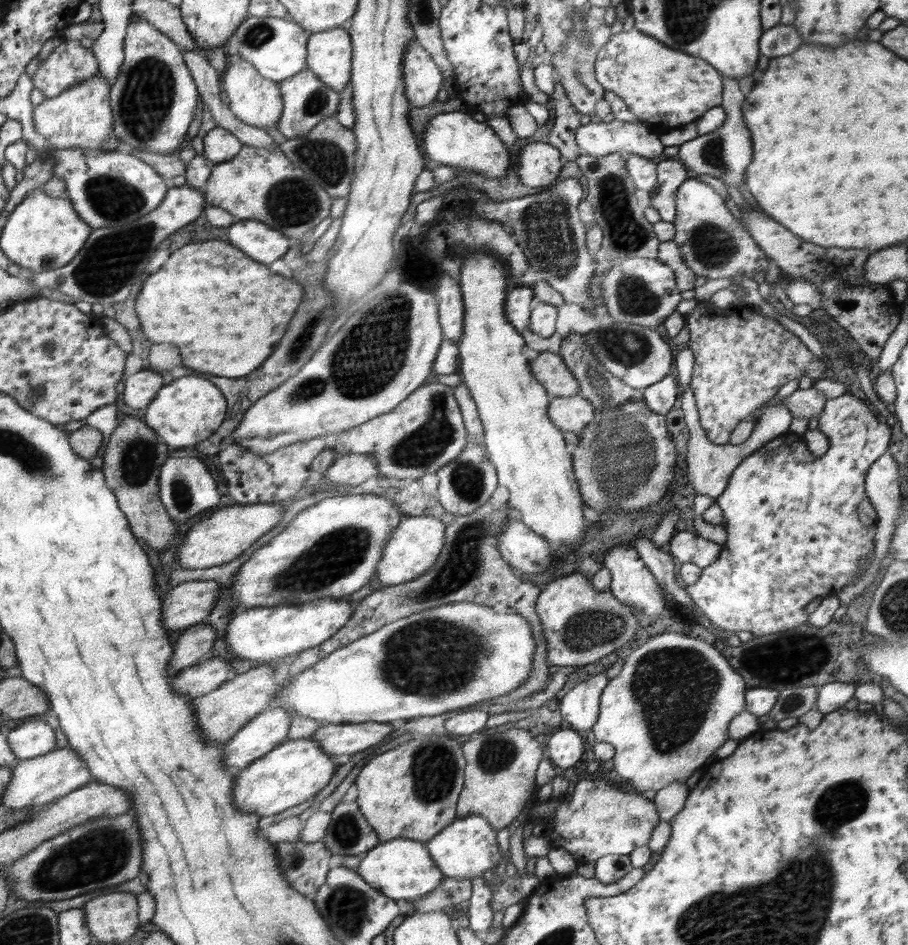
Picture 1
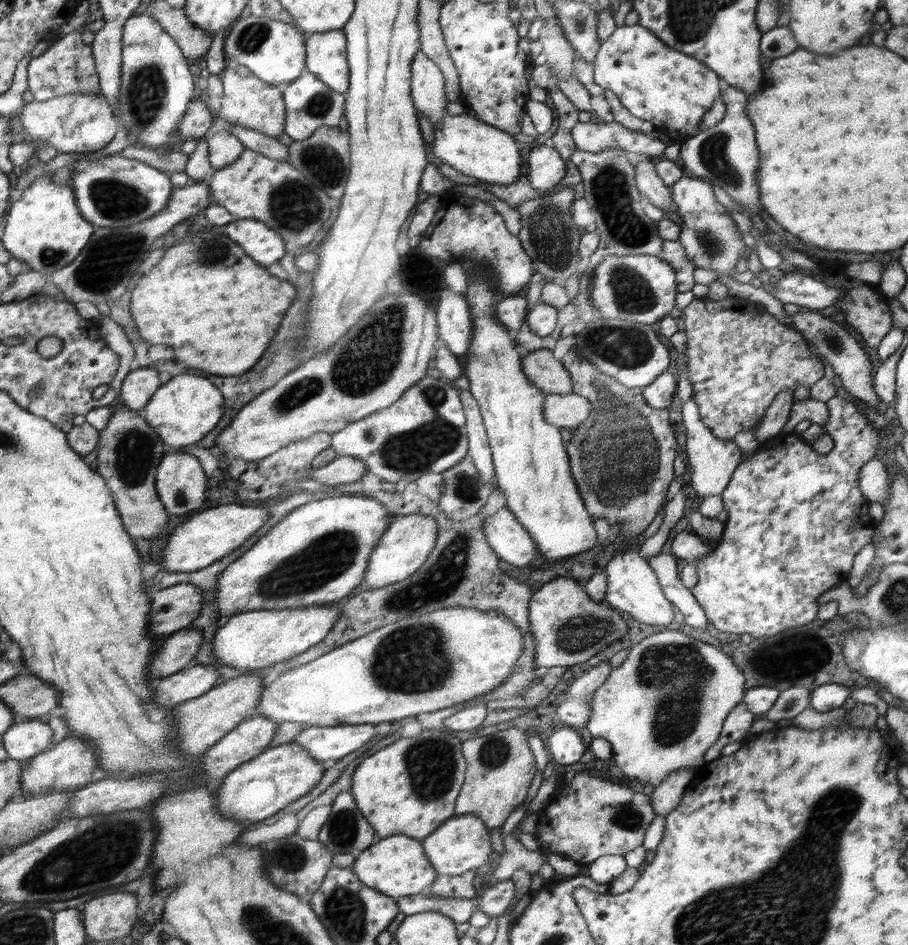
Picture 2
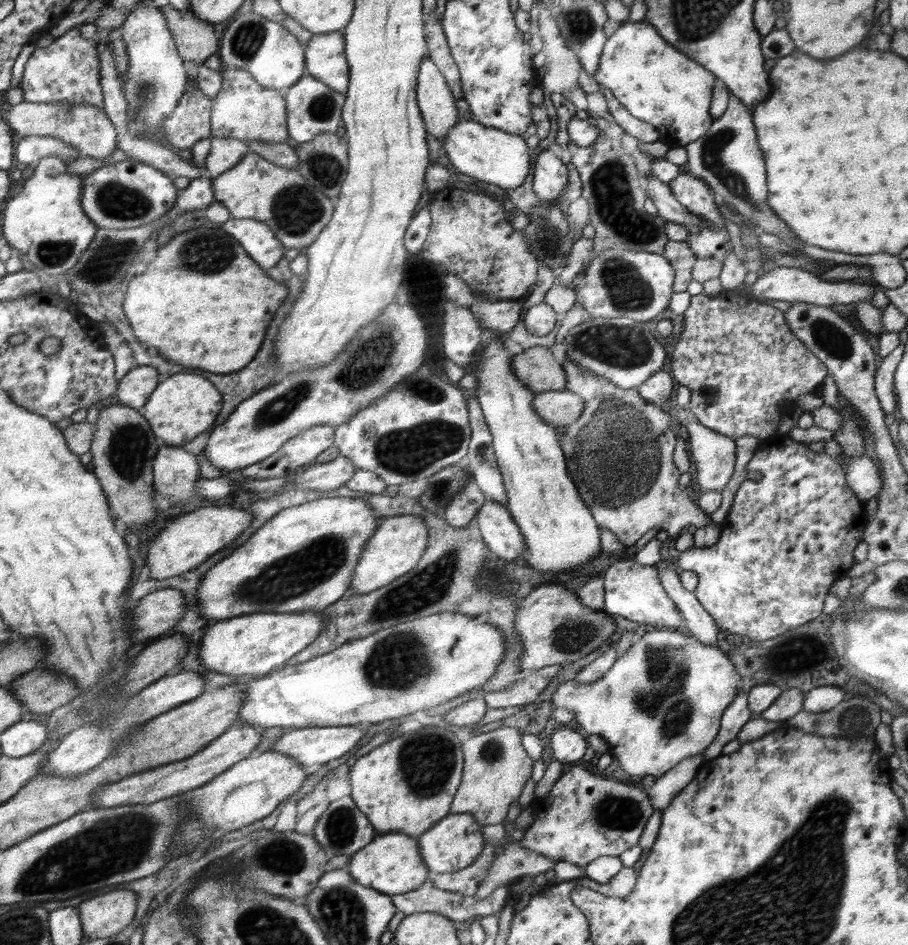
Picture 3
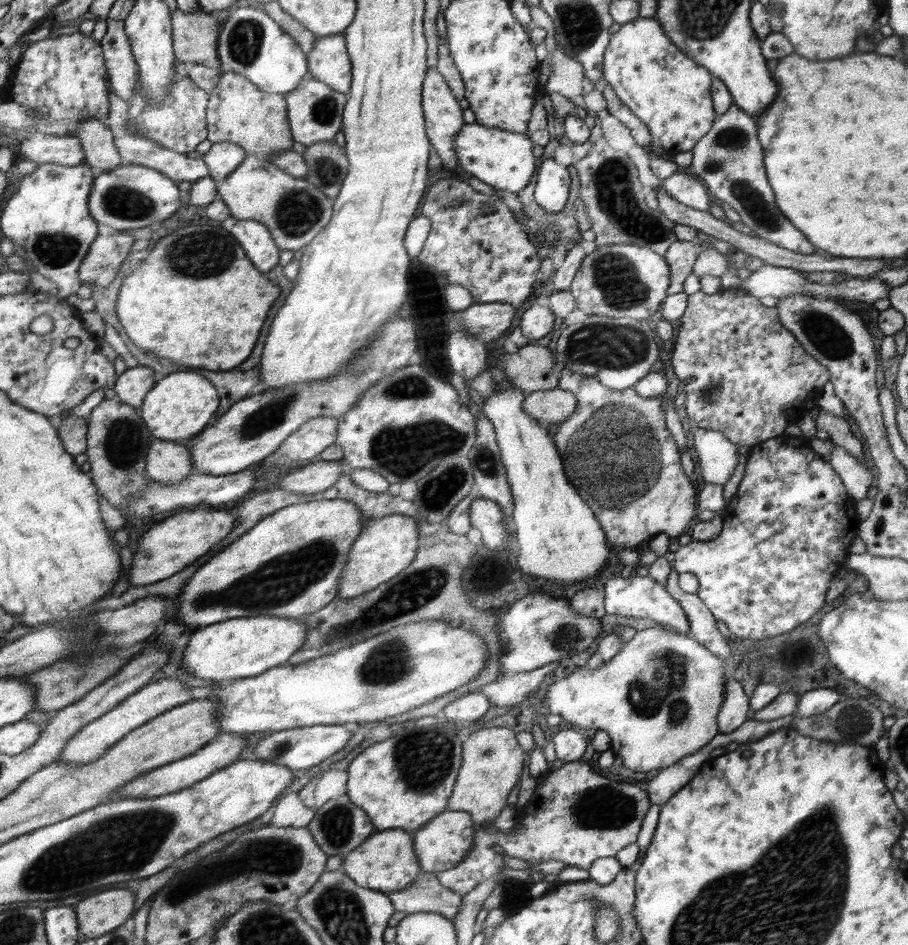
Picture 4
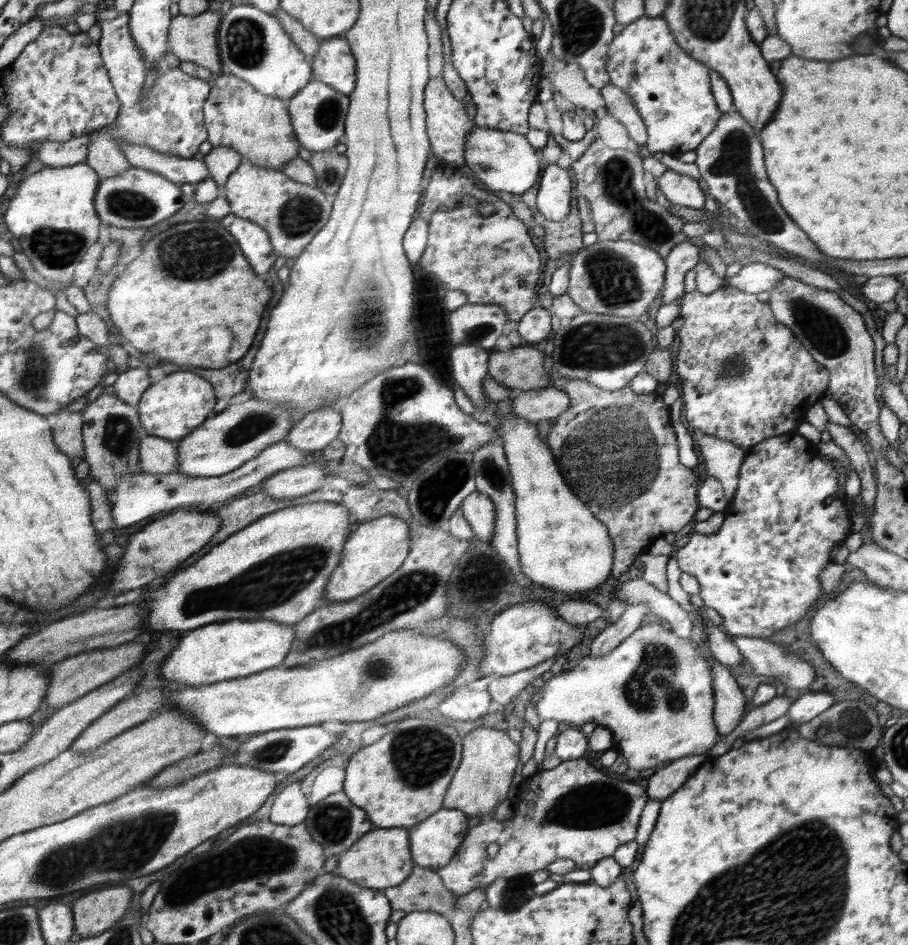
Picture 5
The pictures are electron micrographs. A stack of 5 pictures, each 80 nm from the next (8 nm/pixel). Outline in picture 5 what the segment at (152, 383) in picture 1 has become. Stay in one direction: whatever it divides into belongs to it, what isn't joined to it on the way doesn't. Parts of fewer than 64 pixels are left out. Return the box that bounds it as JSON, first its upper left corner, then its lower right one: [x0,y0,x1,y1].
[110,368,150,407]

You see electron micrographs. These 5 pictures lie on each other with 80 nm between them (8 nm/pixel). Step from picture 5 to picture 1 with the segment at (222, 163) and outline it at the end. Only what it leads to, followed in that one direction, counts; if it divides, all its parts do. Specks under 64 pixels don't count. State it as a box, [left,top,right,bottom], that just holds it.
[203,127,244,163]

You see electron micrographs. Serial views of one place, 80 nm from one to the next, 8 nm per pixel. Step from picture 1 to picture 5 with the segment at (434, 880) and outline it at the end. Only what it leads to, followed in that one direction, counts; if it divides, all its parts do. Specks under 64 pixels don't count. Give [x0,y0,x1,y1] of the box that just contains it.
[335,827,412,891]

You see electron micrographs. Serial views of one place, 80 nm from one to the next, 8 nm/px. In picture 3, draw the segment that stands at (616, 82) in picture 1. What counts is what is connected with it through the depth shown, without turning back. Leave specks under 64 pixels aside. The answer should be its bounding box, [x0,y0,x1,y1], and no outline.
[594,20,715,148]

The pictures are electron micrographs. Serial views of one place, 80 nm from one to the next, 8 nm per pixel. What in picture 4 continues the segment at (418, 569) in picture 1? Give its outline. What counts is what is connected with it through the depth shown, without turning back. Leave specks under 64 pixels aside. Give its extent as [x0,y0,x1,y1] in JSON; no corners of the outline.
[338,515,418,598]

